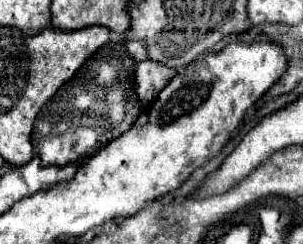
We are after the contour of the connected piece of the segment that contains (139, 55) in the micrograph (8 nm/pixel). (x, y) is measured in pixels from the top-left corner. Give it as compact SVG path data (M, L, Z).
M128 41L126 43L126 53L134 61L144 61L148 57L146 49L144 49L144 43L138 43L138 41Z

